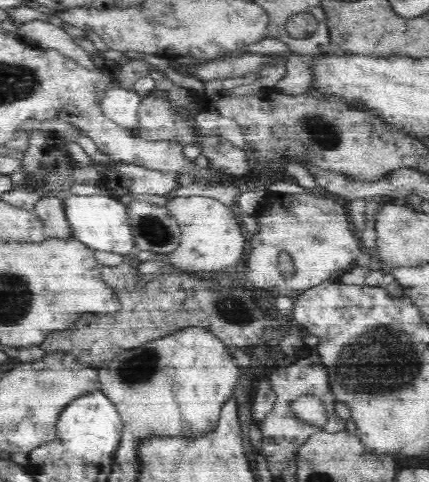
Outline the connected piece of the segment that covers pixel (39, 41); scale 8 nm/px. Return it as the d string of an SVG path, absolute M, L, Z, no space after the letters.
M33 19L18 25L16 33L26 44L33 45L35 48L60 51L63 55L77 60L77 63L81 63L87 69L101 66L99 61L73 42L73 37L63 29L63 26L55 26L43 19Z

